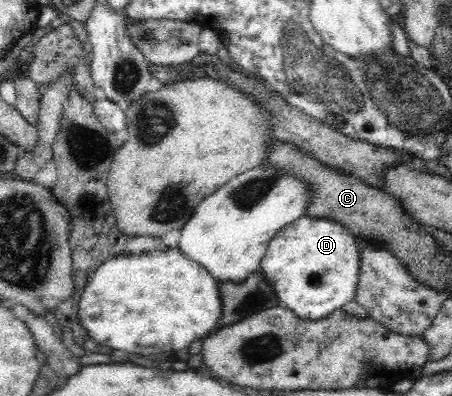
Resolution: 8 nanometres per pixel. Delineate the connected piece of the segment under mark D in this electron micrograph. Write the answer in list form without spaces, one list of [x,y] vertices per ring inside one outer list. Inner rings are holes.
[[[304,215],[283,226],[270,240],[259,268],[267,283],[273,288],[281,307],[292,310],[301,319],[320,320],[347,302],[355,300],[359,281],[358,238],[346,227],[326,218]]]

